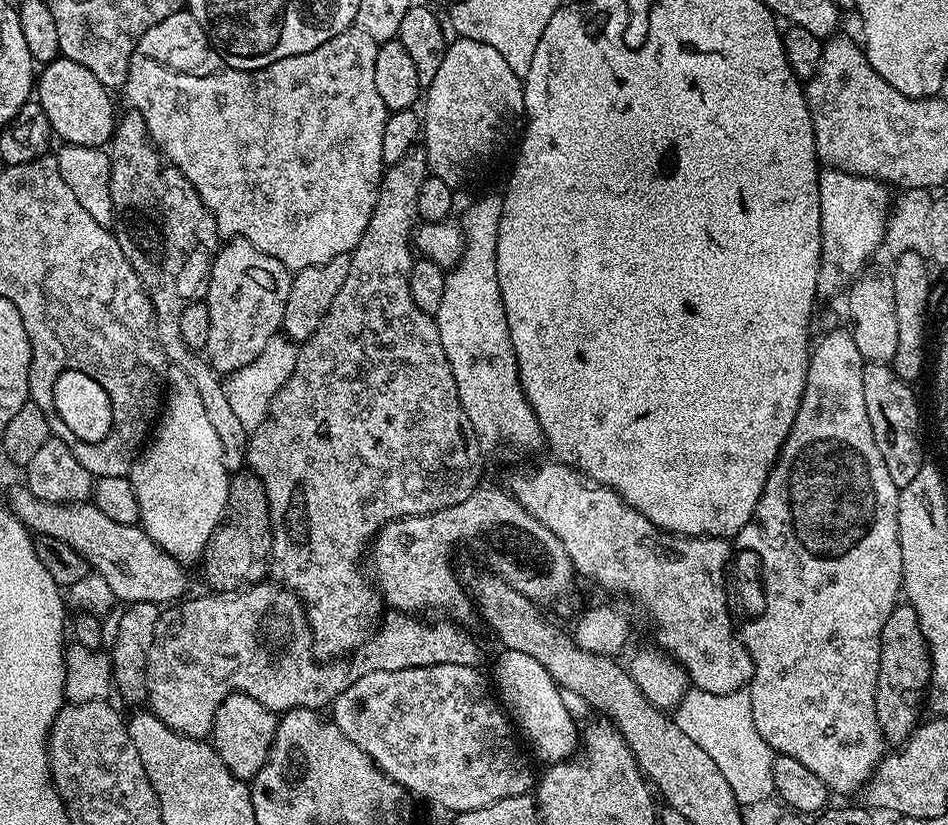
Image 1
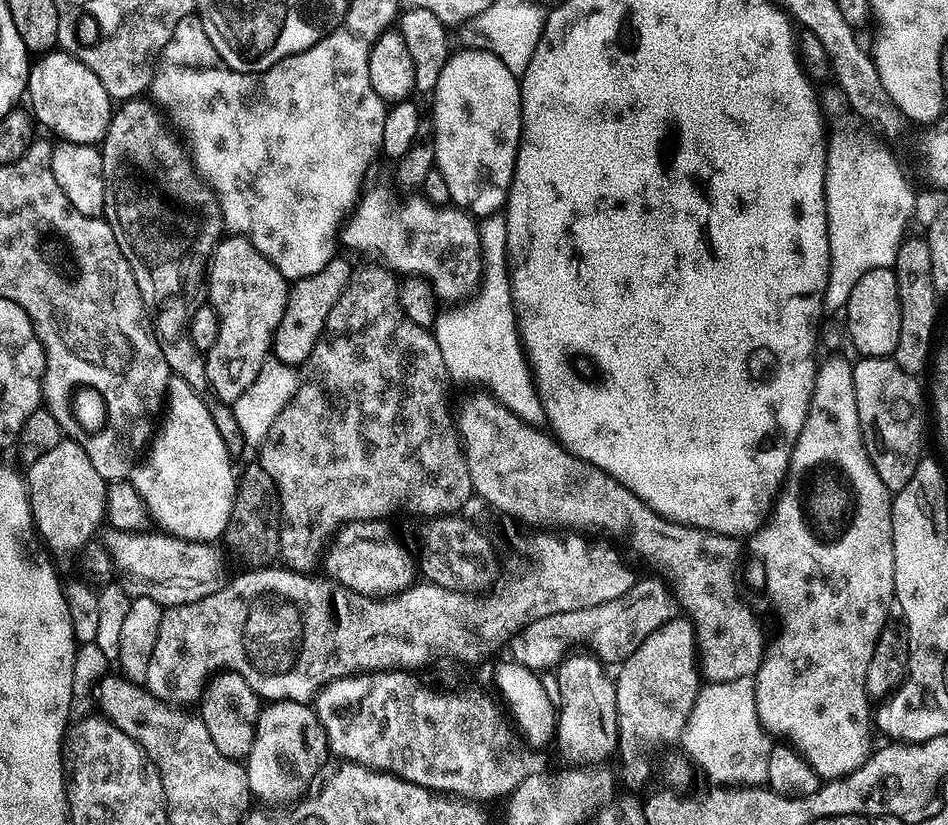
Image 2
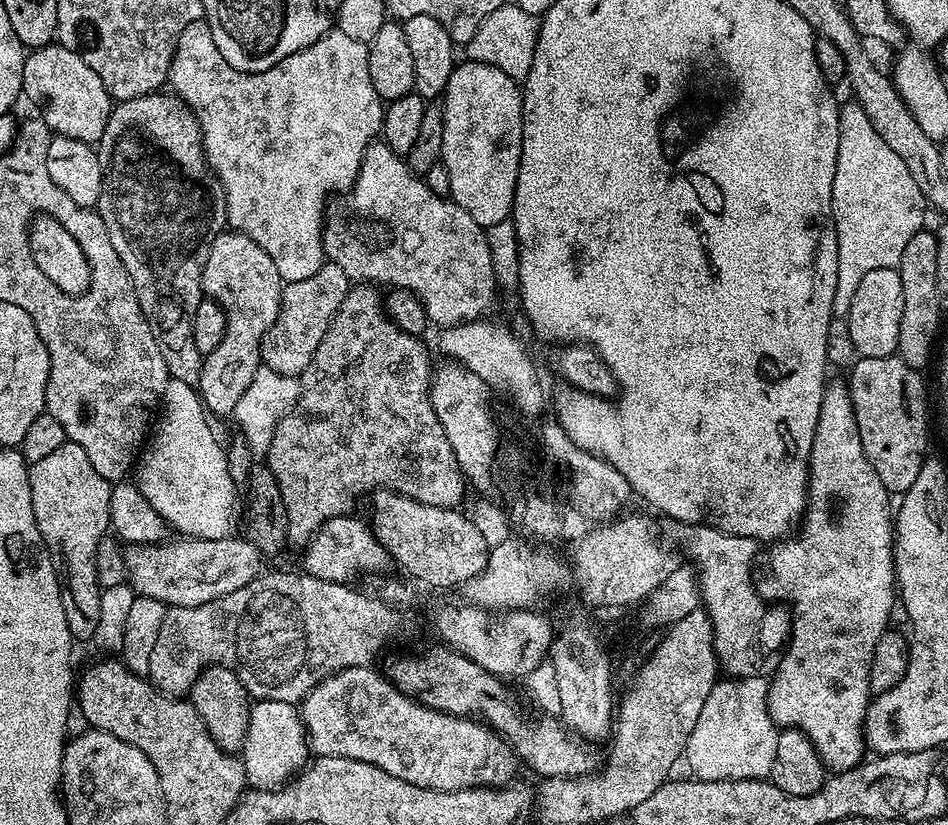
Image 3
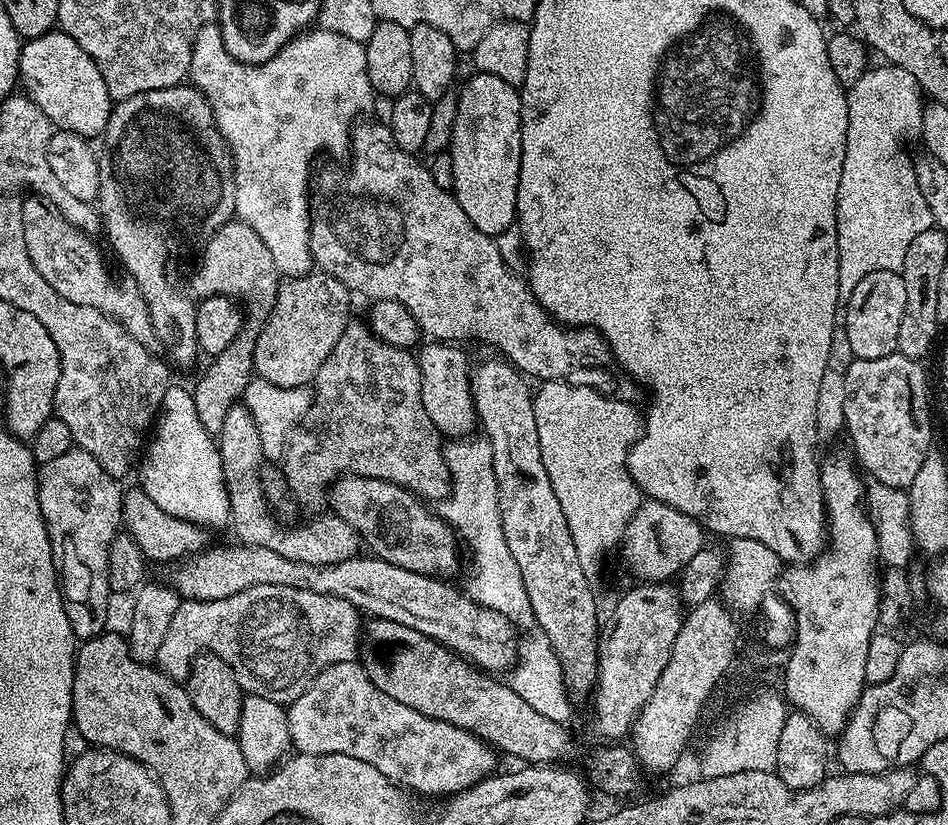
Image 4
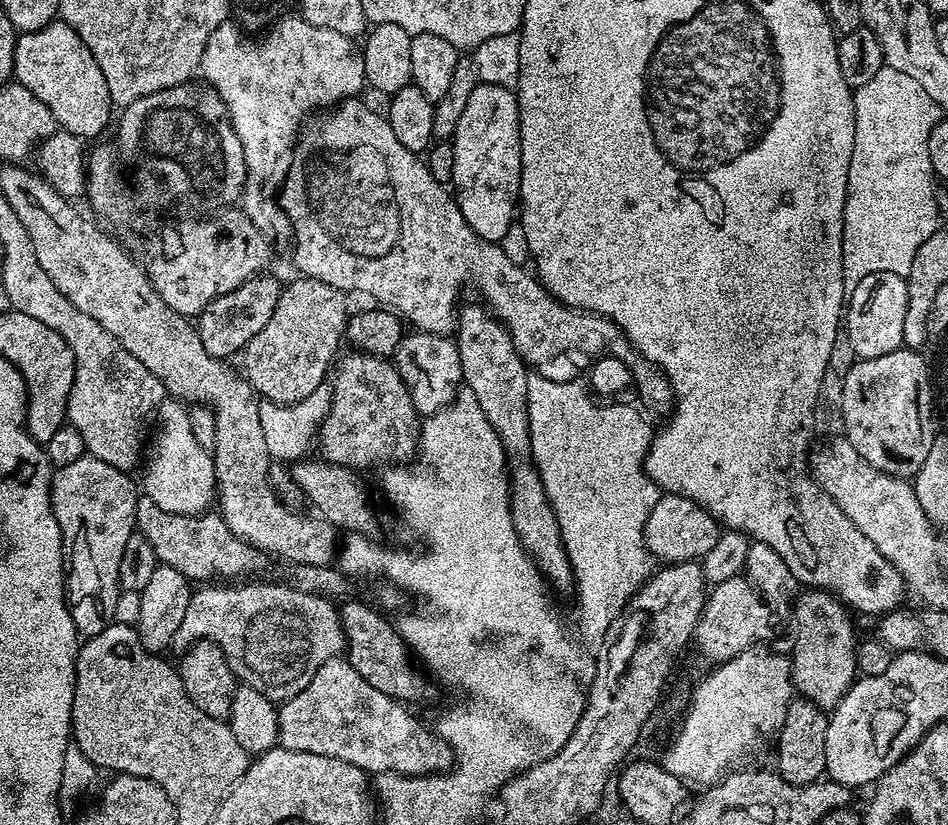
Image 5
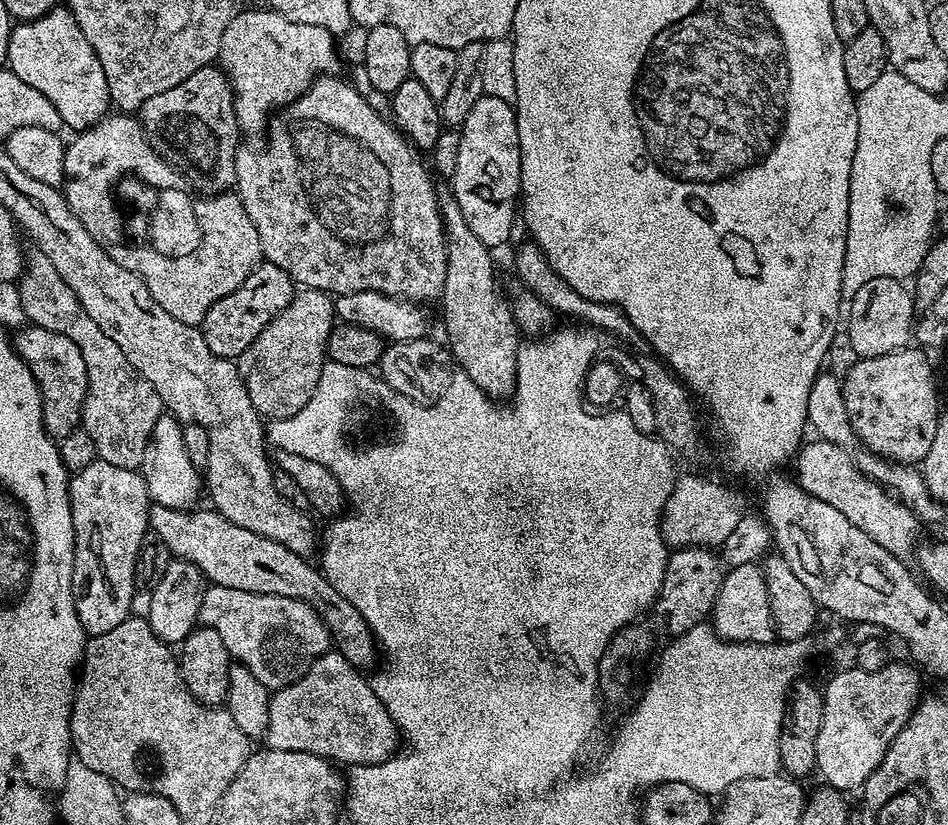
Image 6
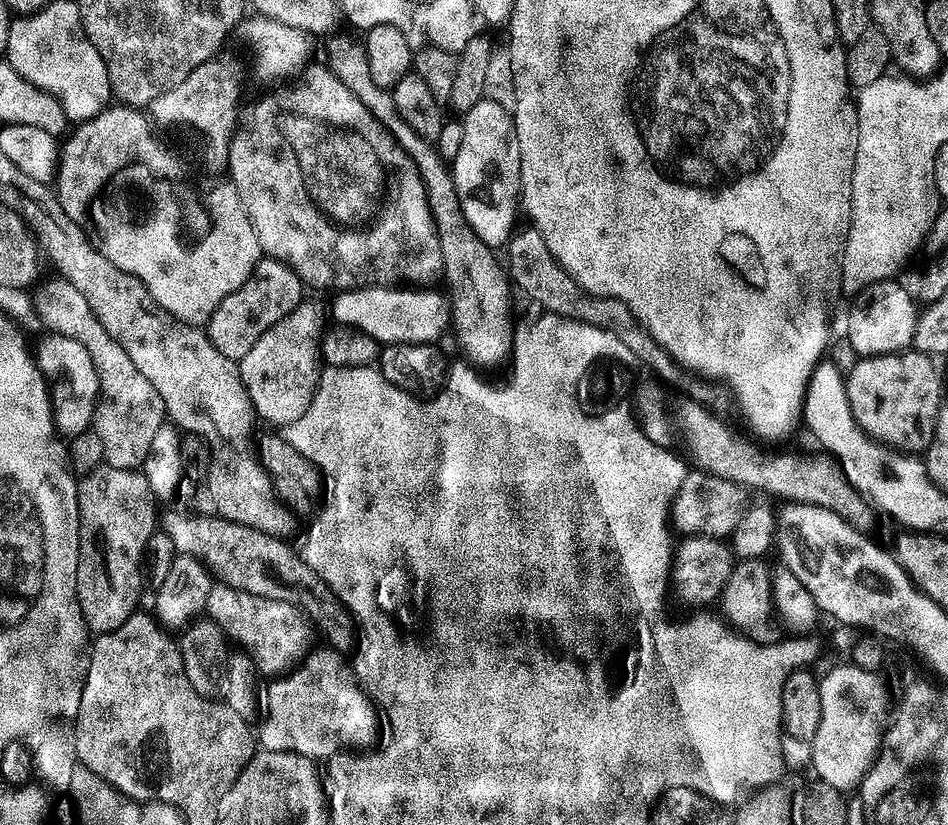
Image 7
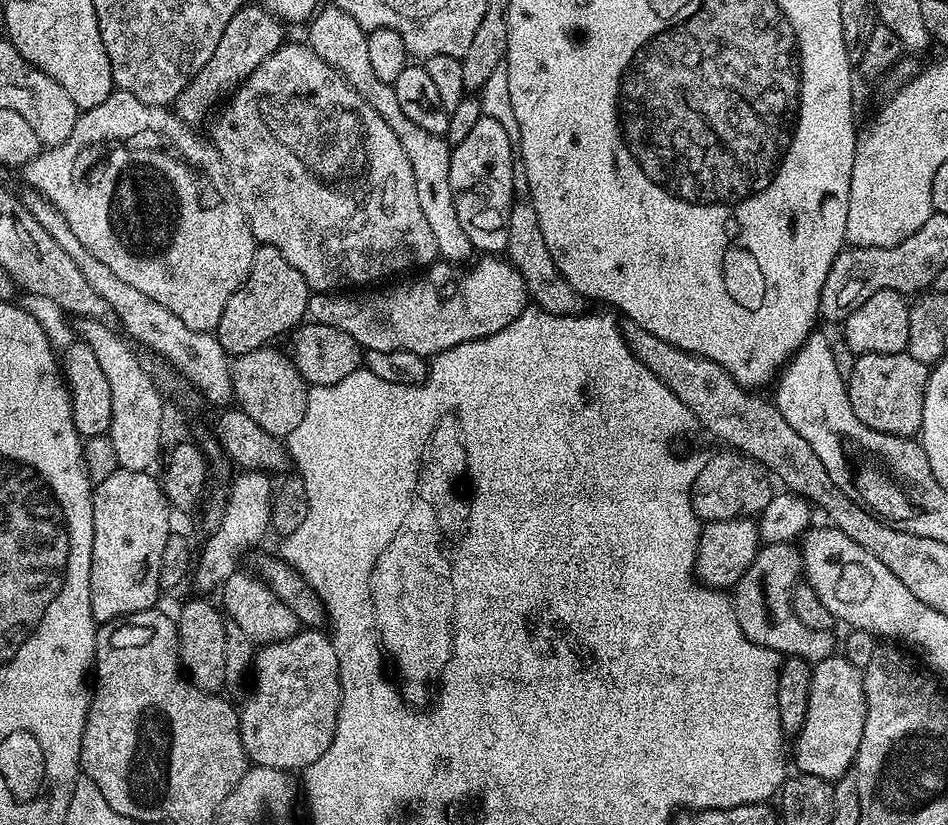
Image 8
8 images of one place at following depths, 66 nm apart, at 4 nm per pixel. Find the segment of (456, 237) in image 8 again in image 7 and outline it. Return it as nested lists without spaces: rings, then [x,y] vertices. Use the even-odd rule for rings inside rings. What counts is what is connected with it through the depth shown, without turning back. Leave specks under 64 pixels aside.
[[[329,35],[324,44],[323,63],[378,118],[380,125],[393,136],[406,150],[406,154],[414,162],[418,174],[422,180],[426,194],[426,202],[430,208],[430,214],[434,218],[436,237],[438,238],[438,250],[442,250],[442,262],[444,271],[442,280],[448,283],[447,291],[450,293],[452,305],[452,323],[454,332],[456,328],[456,340],[460,348],[465,352],[467,359],[473,365],[496,364],[509,357],[512,349],[512,334],[514,331],[514,319],[508,309],[508,288],[510,289],[510,277],[496,261],[497,253],[470,230],[470,222],[466,222],[466,214],[462,214],[462,202],[458,202],[458,190],[454,186],[454,178],[449,161],[443,160],[435,143],[406,123],[406,118],[398,114],[398,106],[394,106],[394,98],[391,91],[378,82],[374,82],[370,74],[370,62],[366,62],[366,50],[359,39],[352,36]]]

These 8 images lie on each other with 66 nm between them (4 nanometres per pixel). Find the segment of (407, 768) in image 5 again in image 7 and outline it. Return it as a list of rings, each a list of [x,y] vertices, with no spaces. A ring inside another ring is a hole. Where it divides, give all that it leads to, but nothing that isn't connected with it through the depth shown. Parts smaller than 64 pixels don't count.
[[[313,647],[295,667],[277,675],[268,693],[263,693],[260,732],[258,728],[258,744],[263,751],[293,752],[313,762],[324,762],[339,748],[360,746],[356,744],[375,734],[377,713],[357,684],[349,661],[335,648],[323,647]]]

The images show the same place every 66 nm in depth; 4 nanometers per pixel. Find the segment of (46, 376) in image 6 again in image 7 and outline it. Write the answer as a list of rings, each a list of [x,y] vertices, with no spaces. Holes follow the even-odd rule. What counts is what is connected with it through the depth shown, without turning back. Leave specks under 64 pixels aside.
[[[55,334],[45,335],[40,345],[35,345],[34,355],[40,372],[50,385],[52,408],[59,435],[71,438],[93,427],[98,401],[101,399],[98,370],[90,362],[90,354],[74,338]]]

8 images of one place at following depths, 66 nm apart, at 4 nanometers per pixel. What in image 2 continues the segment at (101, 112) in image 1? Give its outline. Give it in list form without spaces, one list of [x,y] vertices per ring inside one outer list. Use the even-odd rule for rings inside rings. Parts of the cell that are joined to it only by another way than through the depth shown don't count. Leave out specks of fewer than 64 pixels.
[[[63,50],[43,53],[40,60],[28,70],[26,104],[37,125],[49,128],[53,137],[75,144],[99,145],[112,121],[114,101],[106,94],[102,82],[98,82],[94,70],[86,66],[77,56]]]

